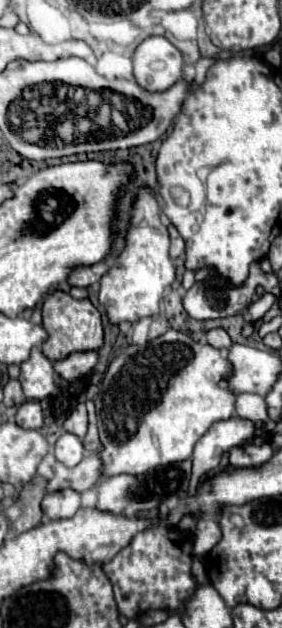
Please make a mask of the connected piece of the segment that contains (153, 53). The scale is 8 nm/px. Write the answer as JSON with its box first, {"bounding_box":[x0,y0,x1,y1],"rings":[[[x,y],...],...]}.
{"bounding_box":[133,36,183,92],"rings":[[[149,36],[133,54],[135,80],[149,92],[163,92],[181,78],[183,56],[163,36]]]}

